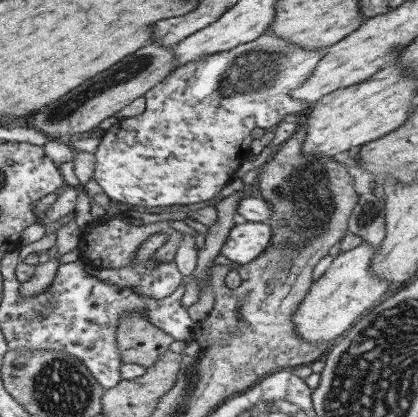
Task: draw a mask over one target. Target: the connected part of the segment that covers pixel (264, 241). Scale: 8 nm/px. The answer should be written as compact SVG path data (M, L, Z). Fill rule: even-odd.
M265 222L234 224L221 247L220 255L229 261L246 264L261 257L272 241L272 229Z

